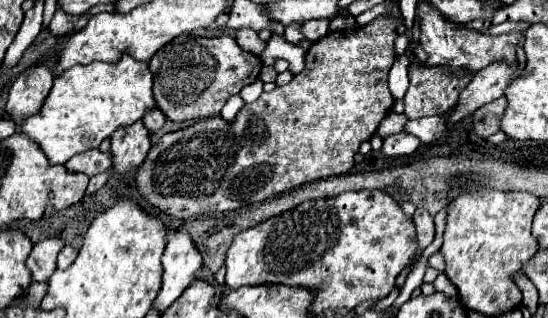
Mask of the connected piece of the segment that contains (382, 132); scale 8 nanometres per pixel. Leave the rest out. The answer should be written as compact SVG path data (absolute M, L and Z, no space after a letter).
M389 113L389 117L385 117L385 121L381 121L381 125L379 125L379 129L377 129L377 135L379 137L389 137L389 135L395 135L395 133L401 133L403 131L403 127L405 127L405 121L409 121L407 119L407 115L397 115L397 113Z

